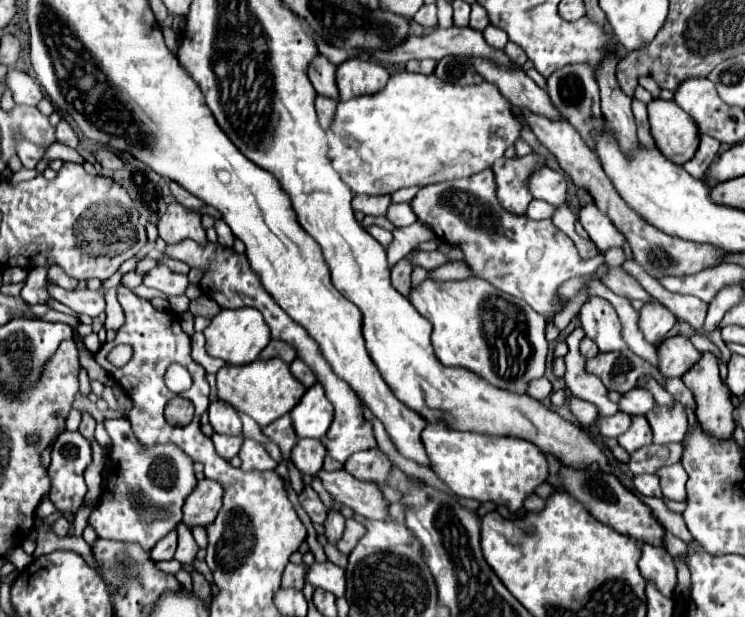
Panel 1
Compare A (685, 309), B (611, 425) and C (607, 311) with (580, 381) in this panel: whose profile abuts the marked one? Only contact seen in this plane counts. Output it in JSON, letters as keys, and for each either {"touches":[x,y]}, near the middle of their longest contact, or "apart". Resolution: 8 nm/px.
{"A":"apart","B":{"touches":[607,416]},"C":{"touches":[582,328]}}

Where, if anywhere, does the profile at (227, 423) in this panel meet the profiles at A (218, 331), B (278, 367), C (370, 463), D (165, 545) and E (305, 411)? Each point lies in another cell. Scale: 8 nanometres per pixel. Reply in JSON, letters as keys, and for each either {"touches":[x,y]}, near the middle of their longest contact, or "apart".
{"A":"apart","B":{"touches":[228,404]},"C":"apart","D":"apart","E":"apart"}

